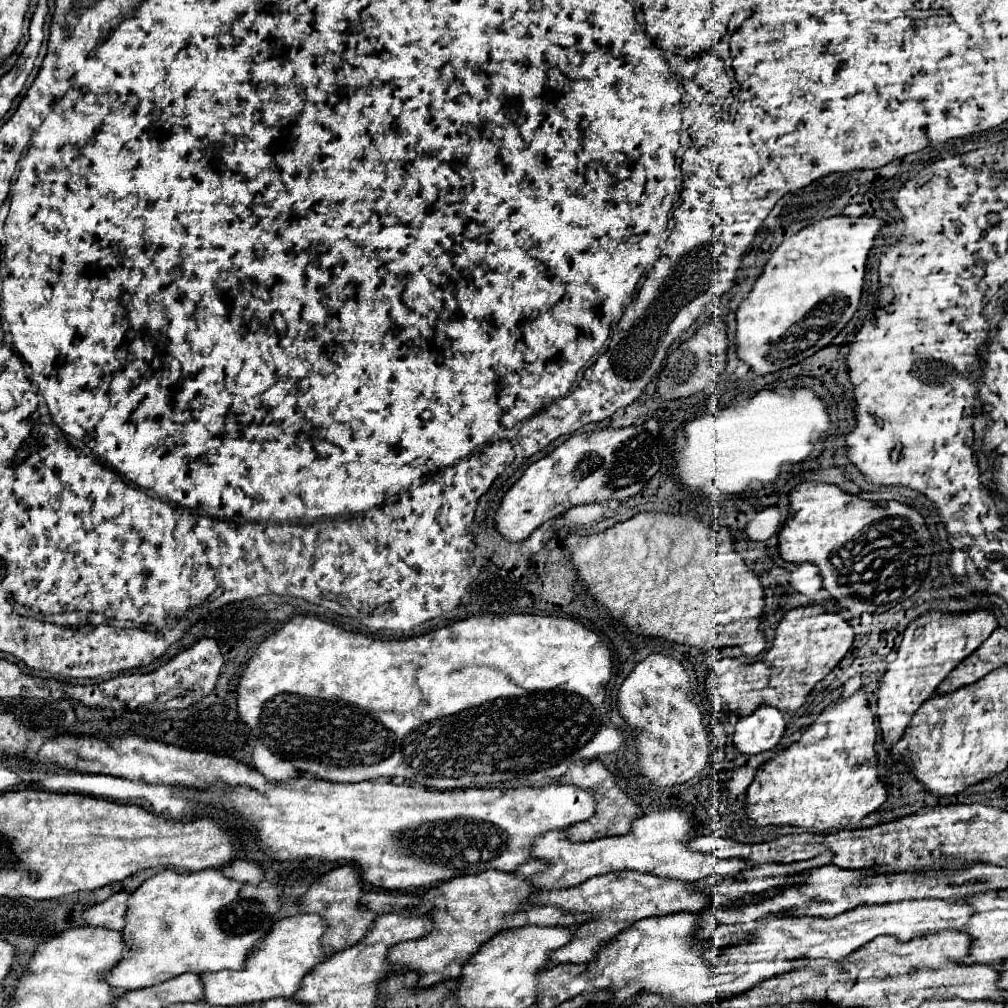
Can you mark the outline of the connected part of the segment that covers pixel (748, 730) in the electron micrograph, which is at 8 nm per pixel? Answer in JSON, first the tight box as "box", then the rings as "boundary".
{"box":[734,705,788,755],"boundary":[[[760,705],[760,709],[756,709],[752,715],[738,719],[734,745],[740,753],[748,755],[770,751],[780,743],[786,725],[788,723],[782,711],[770,705]]]}

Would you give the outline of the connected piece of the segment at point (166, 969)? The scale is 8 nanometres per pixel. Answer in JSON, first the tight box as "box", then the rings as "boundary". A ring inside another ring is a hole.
{"box":[104,869,280,991],"boundary":[[[164,869],[158,875],[144,881],[128,899],[126,925],[122,929],[122,939],[126,951],[116,967],[104,975],[104,981],[122,991],[134,991],[164,983],[182,973],[204,973],[222,969],[244,969],[248,951],[252,945],[268,933],[272,927],[272,915],[280,909],[278,887],[260,887],[250,883],[238,883],[228,879],[220,869],[204,869],[196,873],[178,873],[174,869]]]}

